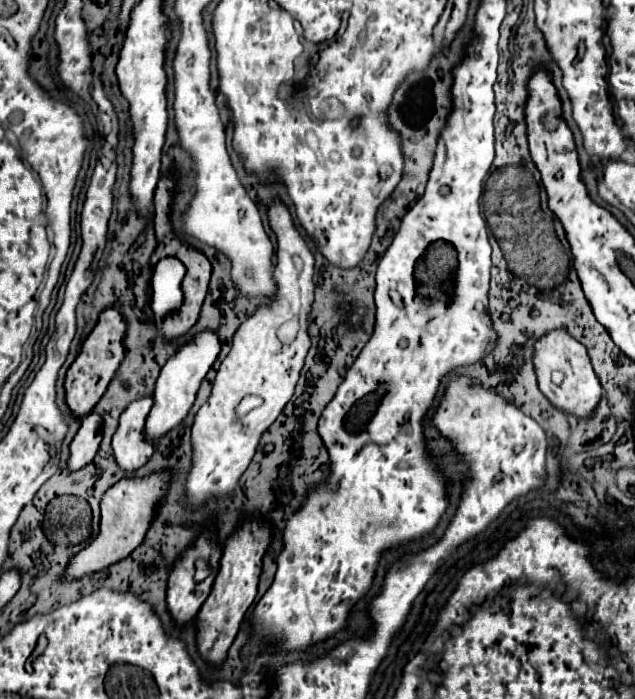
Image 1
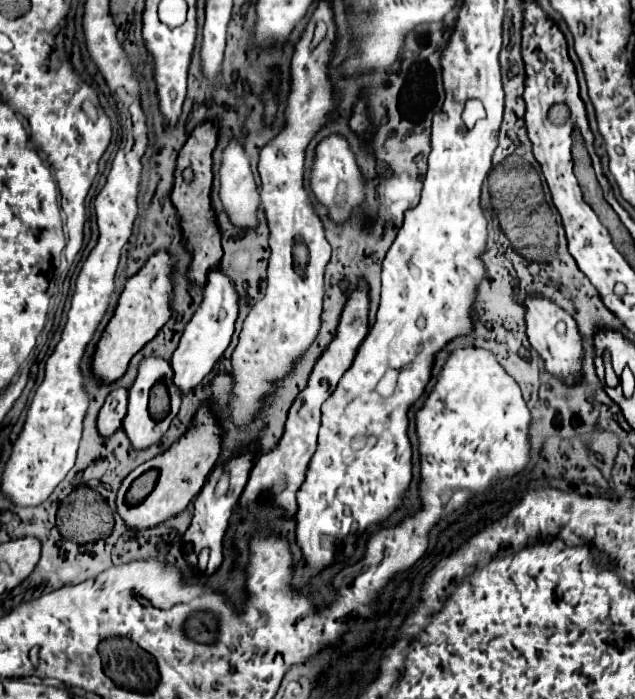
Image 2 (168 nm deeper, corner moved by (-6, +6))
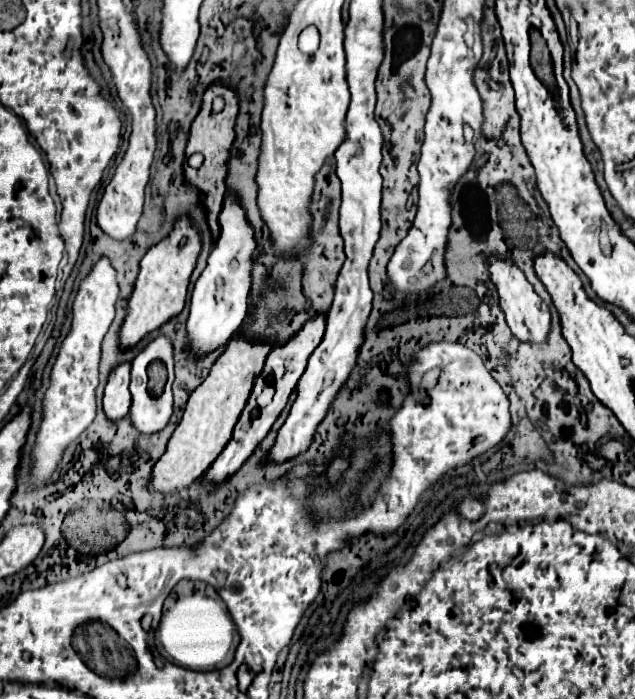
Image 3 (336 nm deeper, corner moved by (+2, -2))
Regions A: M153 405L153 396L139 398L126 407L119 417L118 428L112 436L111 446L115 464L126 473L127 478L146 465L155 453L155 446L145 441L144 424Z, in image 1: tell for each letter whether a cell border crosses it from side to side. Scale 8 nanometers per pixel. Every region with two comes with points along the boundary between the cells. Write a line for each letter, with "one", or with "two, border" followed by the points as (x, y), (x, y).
A: one

